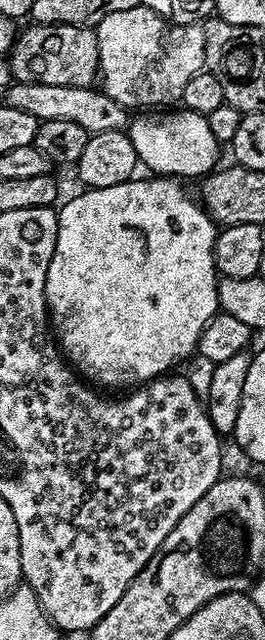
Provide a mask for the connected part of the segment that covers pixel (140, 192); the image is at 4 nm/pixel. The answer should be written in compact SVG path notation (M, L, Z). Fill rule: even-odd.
M133 177L127 183L119 183L118 185L110 185L106 189L98 189L97 187L91 189L81 190L81 195L76 195L63 208L59 208L58 214L60 220L58 221L58 237L56 238L56 252L54 257L50 257L50 269L46 273L46 289L44 290L44 301L48 308L50 316L50 327L54 332L54 338L67 362L74 365L75 370L89 384L99 385L104 387L124 387L120 389L132 389L137 385L143 385L149 379L159 379L161 375L171 372L175 363L183 364L199 348L200 338L202 337L202 329L206 329L206 325L216 314L220 311L220 302L218 301L218 289L216 284L218 282L218 272L216 270L216 262L214 261L214 245L216 244L216 237L218 234L218 224L208 216L208 212L204 210L203 206L195 198L188 196L188 191L183 187L185 184L176 177L147 177L148 179L140 179L141 177Z

